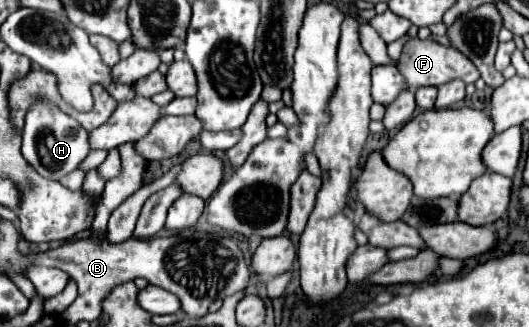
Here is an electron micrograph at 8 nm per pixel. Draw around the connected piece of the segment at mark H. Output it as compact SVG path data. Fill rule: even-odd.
M35 103L31 105L25 127L23 127L23 147L21 153L25 161L45 179L59 181L63 175L71 173L75 167L81 165L81 161L89 153L89 133L69 115L59 111L51 103Z

